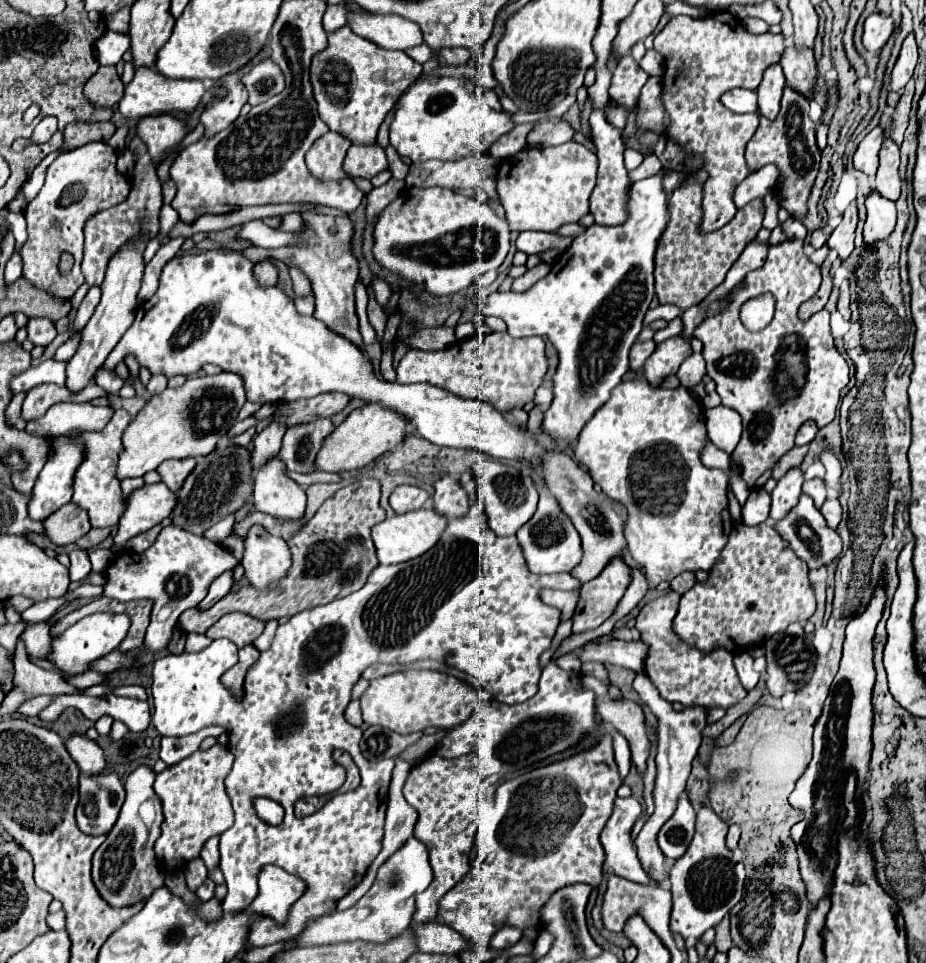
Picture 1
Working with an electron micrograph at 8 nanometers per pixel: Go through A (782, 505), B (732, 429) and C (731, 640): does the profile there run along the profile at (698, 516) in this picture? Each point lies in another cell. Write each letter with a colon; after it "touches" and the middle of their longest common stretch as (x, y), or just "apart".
A: apart
B: touches (706, 425)
C: touches (723, 548)

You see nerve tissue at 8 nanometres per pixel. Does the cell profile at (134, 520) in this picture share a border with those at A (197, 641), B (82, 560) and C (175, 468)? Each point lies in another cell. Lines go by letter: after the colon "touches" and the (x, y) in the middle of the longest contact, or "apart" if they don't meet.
A: apart
B: apart
C: touches (168, 487)

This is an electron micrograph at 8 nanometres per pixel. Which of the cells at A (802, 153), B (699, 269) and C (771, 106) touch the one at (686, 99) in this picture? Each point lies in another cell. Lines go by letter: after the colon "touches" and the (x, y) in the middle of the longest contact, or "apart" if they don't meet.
A: touches (748, 142)
B: touches (702, 215)
C: touches (764, 73)

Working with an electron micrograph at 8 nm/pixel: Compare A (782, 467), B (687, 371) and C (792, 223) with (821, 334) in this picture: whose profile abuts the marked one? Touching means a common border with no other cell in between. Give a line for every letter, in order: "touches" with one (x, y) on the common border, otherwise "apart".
A: touches (778, 460)
B: touches (705, 364)
C: touches (796, 238)

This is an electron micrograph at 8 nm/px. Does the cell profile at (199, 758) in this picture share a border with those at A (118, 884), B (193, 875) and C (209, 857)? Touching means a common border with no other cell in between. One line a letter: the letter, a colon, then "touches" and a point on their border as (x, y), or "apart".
A: touches (160, 825)
B: touches (190, 860)
C: touches (206, 841)

